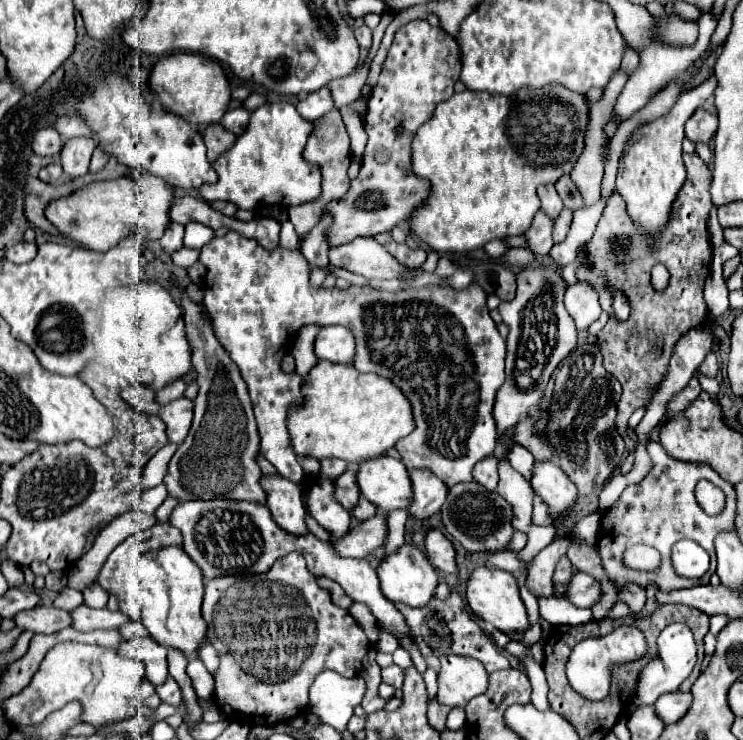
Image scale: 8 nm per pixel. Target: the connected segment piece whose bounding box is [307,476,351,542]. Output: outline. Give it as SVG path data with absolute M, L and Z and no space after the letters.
M319 476L309 478L307 508L309 508L309 514L327 532L331 532L331 542L339 540L339 536L345 536L345 532L349 530L351 514L333 500L333 482L331 480L319 480Z

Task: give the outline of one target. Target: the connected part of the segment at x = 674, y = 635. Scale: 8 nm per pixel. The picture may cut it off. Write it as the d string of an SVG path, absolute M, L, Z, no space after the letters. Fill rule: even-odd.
M669 624L657 638L659 644L659 656L653 658L639 676L637 682L637 692L633 696L633 704L643 706L643 704L653 704L657 700L657 696L665 694L665 692L675 692L679 688L679 684L691 674L695 660L697 660L697 646L693 640L693 632L689 632L687 624Z

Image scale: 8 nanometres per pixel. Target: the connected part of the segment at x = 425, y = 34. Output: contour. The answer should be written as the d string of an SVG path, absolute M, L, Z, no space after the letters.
M411 20L395 32L365 118L369 140L361 172L351 180L351 188L343 200L327 204L327 210L335 218L329 244L339 246L357 236L391 232L397 224L407 224L419 204L425 204L431 184L425 178L417 178L413 172L411 142L417 130L433 116L437 104L453 96L453 84L459 80L459 74L461 60L457 42L443 28L431 26L427 20Z

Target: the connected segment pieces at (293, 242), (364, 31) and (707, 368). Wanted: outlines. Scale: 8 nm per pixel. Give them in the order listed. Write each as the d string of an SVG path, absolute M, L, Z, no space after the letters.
M291 220L281 222L281 242L279 244L289 248L289 250L295 250L299 246L299 236L297 236L295 226L291 224Z
M363 24L363 26L359 26L357 30L355 30L355 38L357 38L357 42L359 42L359 46L361 48L365 48L365 50L369 50L371 48L371 36L373 36L373 32Z
M709 352L709 354L705 356L705 360L697 366L697 372L703 374L703 376L715 376L717 370L719 370L719 364L717 364L717 358L715 358L713 352Z

